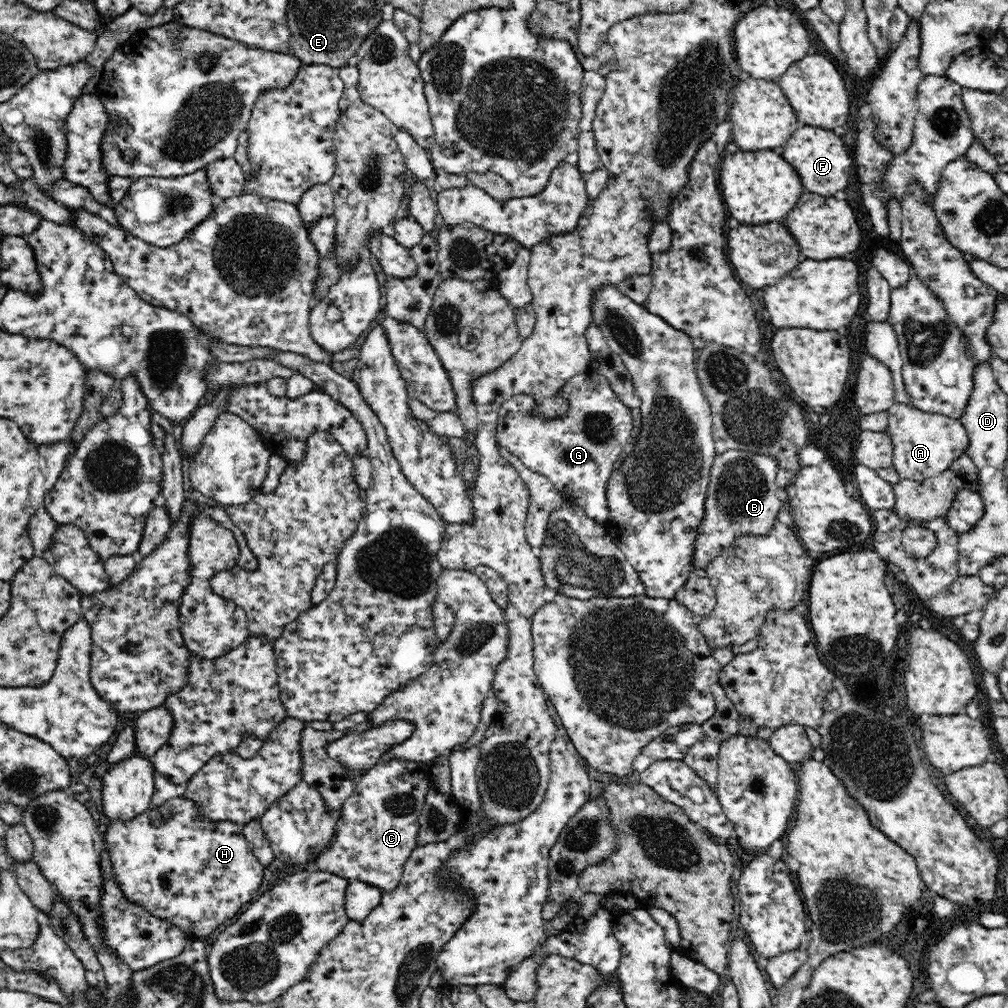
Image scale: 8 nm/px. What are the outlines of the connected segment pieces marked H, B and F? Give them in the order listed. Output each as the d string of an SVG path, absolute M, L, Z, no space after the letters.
M186 797L167 800L134 816L132 820L112 821L103 837L113 866L113 876L125 898L136 906L144 907L151 915L180 927L188 939L212 934L212 930L232 918L240 906L250 902L262 884L264 865L252 853L241 825L204 819L196 803Z
M725 450L715 456L705 500L703 522L695 540L694 570L705 570L708 563L733 544L737 537L751 533L764 536L777 522L777 514L785 505L774 492L778 488L775 478L777 460L767 453L746 450Z
M804 125L787 140L781 156L799 173L805 192L834 197L838 191L846 189L850 171L855 169L855 160L849 155L837 131Z

